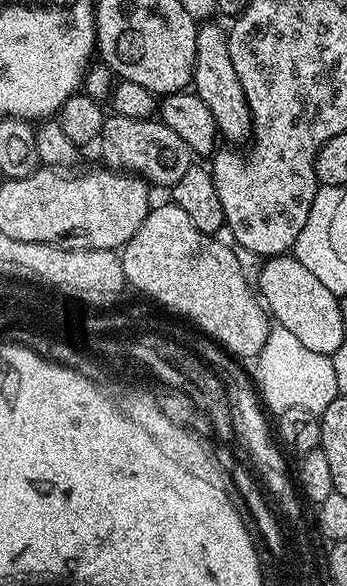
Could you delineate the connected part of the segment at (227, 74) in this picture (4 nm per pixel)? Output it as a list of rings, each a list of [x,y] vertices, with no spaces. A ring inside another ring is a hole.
[[[205,20],[197,27],[195,40],[195,64],[193,65],[192,89],[207,104],[211,116],[215,116],[217,133],[229,142],[250,141],[253,132],[253,117],[247,104],[247,96],[243,92],[243,84],[239,84],[239,72],[235,72],[235,64],[229,51],[229,36],[226,27],[214,20]]]

